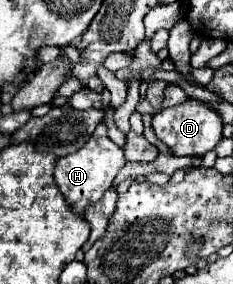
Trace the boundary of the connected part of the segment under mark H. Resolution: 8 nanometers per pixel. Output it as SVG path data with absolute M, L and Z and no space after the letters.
M101 122L93 136L89 138L89 142L83 146L83 150L77 150L75 154L63 156L57 160L55 170L53 170L53 180L57 184L57 188L63 192L67 204L71 206L71 210L77 216L85 216L87 208L97 204L103 194L111 188L113 178L117 176L117 172L125 166L125 152L121 146L117 146L109 136L107 136L107 126Z

